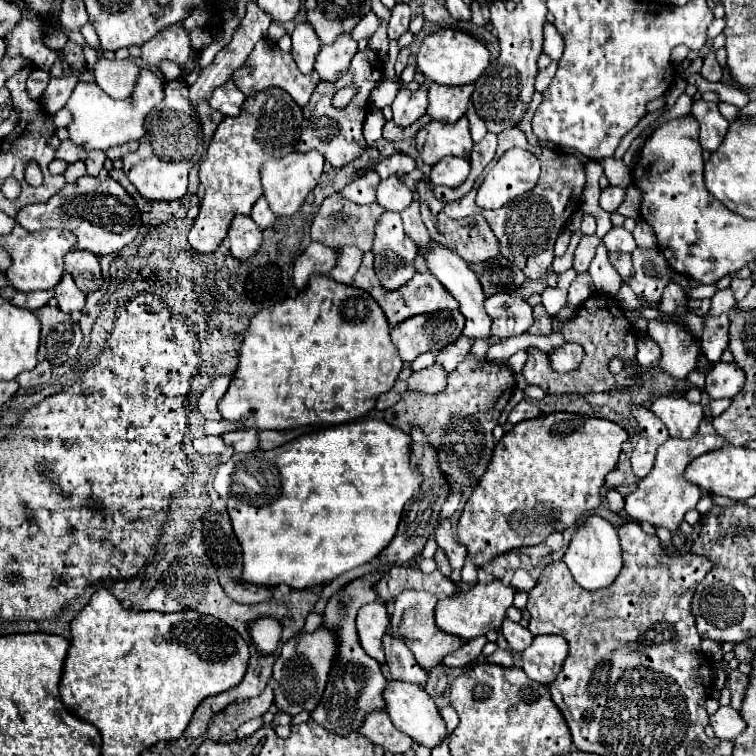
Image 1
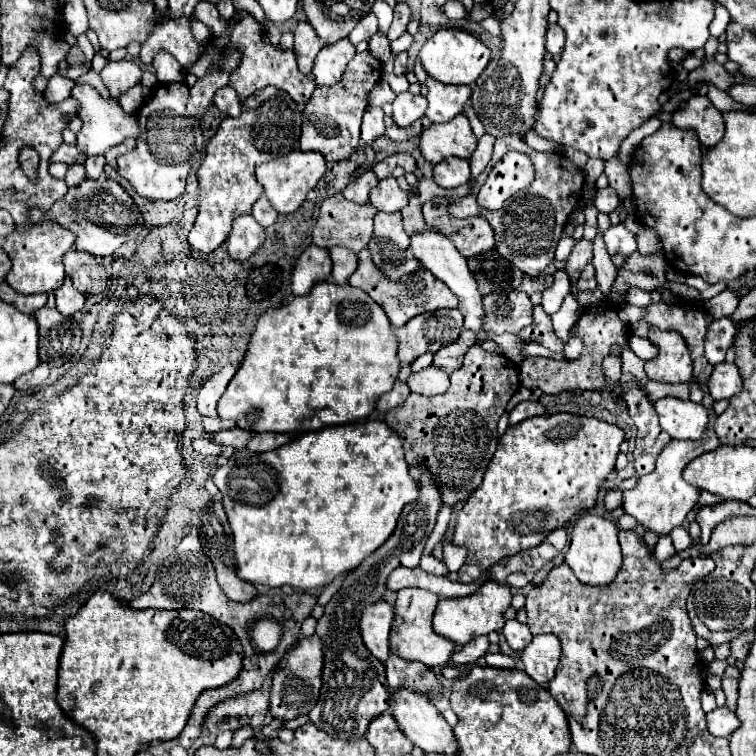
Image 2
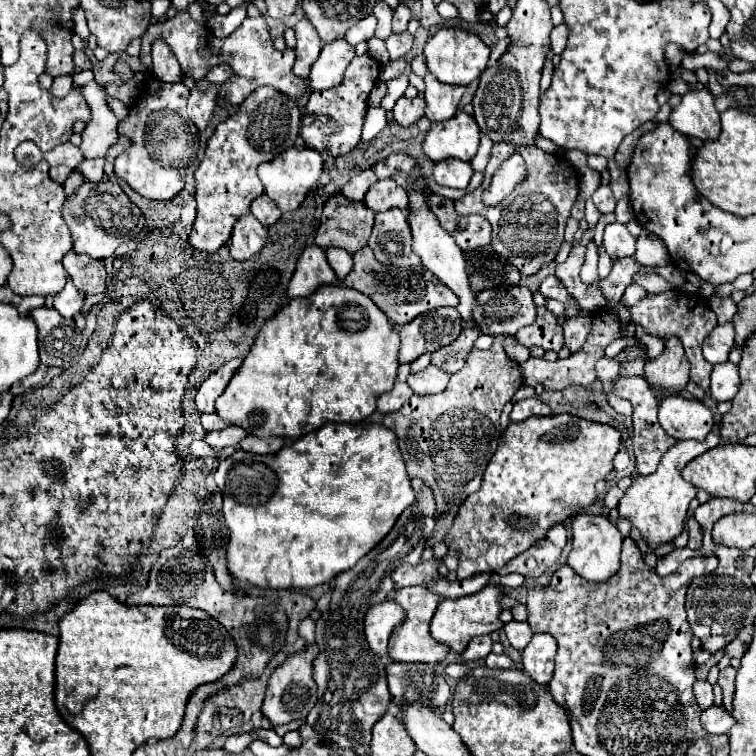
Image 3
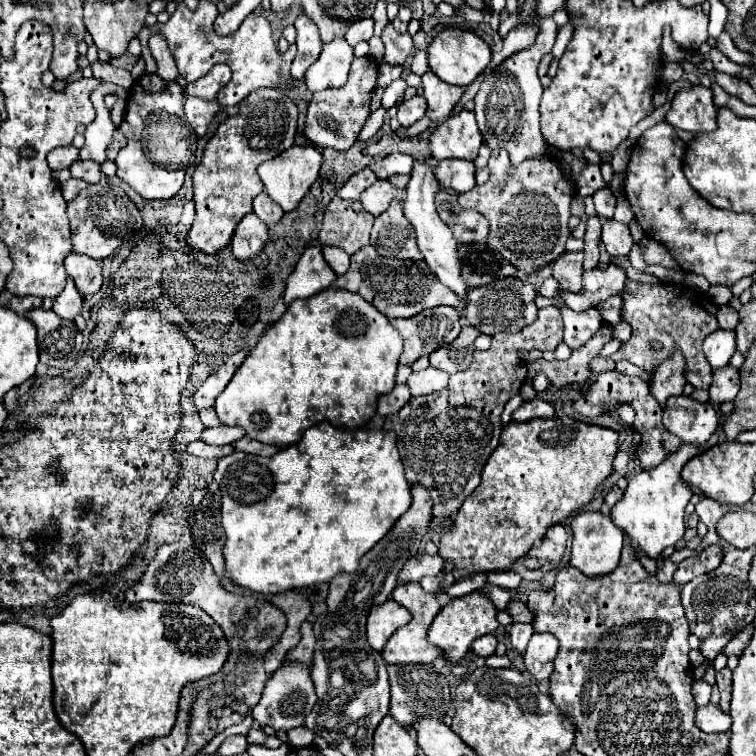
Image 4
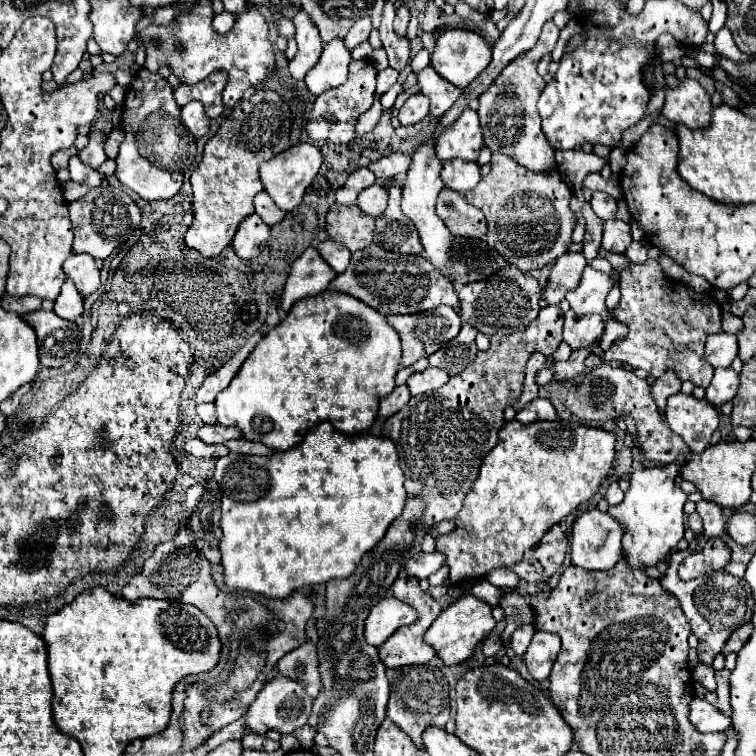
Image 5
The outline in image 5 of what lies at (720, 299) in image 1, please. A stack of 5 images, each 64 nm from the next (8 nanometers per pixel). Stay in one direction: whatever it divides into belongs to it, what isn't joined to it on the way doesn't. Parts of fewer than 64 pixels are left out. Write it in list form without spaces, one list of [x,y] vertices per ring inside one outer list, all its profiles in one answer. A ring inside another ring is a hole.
[[[730,312],[722,314],[722,330],[728,334],[736,334],[742,328],[742,320]]]

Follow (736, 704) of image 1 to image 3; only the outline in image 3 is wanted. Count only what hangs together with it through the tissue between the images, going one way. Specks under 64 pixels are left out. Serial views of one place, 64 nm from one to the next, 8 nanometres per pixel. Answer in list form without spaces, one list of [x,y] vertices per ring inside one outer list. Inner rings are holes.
[[[728,666],[720,672],[718,684],[722,686],[722,694],[724,694],[724,708],[730,712],[732,710],[732,698],[734,698],[734,678],[736,678],[736,668]]]

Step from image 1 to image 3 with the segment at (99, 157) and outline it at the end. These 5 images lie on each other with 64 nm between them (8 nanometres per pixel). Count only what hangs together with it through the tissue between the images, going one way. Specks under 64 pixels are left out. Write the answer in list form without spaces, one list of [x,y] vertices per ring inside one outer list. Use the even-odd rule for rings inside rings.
[[[84,160],[80,166],[78,166],[78,170],[82,172],[82,176],[86,178],[86,180],[92,180],[92,182],[98,182],[98,180],[102,180],[102,176],[104,176],[104,160]]]

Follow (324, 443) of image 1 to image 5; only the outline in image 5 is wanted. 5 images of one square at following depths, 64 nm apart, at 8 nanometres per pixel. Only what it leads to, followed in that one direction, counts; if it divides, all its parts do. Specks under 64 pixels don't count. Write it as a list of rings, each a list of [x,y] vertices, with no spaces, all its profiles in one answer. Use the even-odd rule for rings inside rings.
[[[328,422],[312,428],[298,446],[274,452],[270,458],[234,452],[218,458],[214,480],[222,490],[220,528],[224,536],[220,552],[226,586],[268,598],[286,598],[302,586],[326,584],[332,578],[350,576],[360,558],[384,538],[388,526],[406,506],[404,474],[392,440],[368,432],[348,436],[336,432]]]

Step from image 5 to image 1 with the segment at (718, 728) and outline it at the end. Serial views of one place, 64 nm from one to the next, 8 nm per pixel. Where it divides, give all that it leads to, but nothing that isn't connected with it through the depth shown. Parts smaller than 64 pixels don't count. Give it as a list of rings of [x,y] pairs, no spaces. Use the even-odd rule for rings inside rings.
[[[720,706],[718,712],[710,716],[710,726],[714,728],[714,734],[720,740],[734,740],[746,728],[740,712],[732,706]]]

